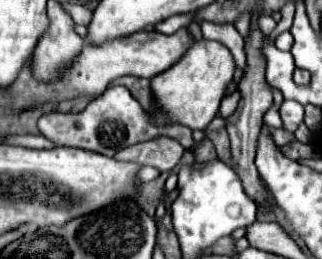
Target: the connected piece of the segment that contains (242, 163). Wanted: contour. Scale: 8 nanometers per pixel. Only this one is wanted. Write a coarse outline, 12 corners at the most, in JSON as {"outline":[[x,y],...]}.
{"outline":[[251,25],[241,101],[225,119],[245,191],[267,205],[253,155],[263,115],[273,107],[261,55]]}

